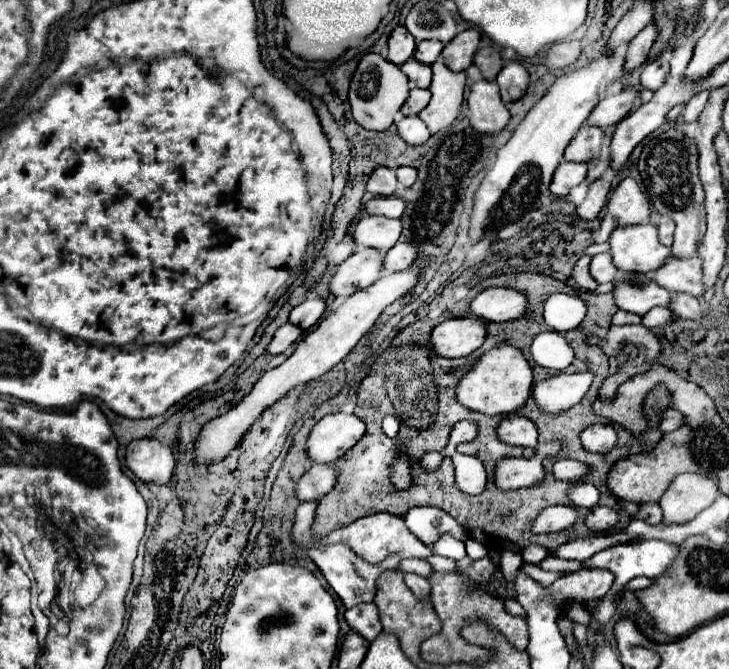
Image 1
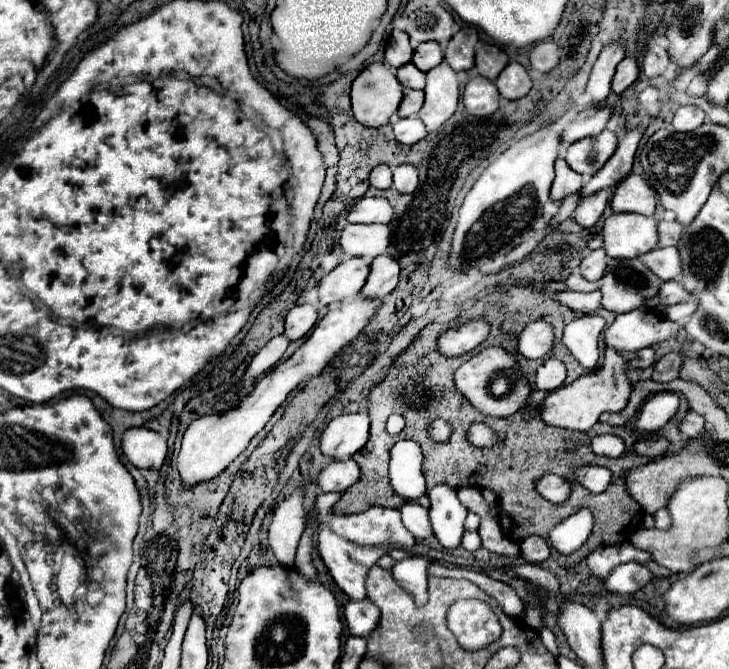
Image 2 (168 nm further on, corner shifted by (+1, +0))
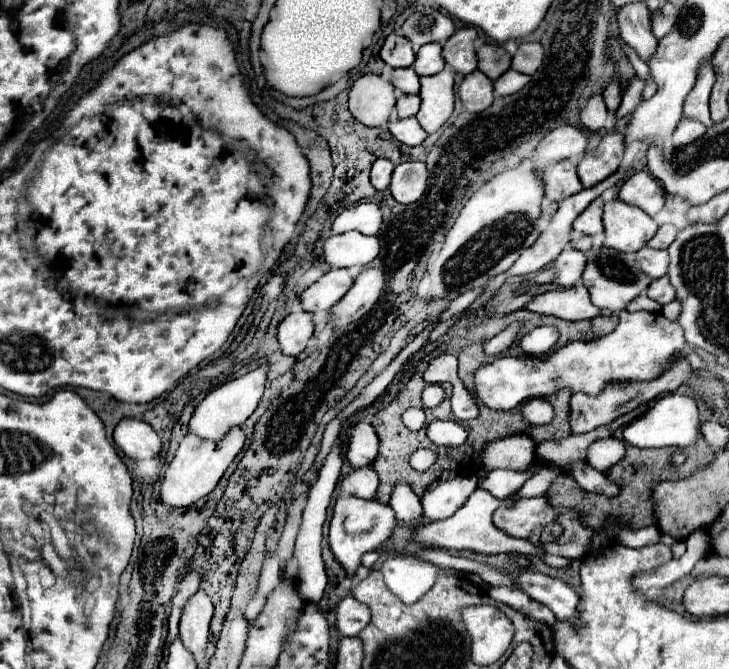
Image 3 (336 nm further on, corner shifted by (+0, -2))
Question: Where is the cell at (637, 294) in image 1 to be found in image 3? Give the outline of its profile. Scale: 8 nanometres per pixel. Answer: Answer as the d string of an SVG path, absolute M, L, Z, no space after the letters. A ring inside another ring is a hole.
M600 247L590 249L584 255L586 255L586 269L582 275L582 283L584 287L588 287L592 303L600 309L622 311L634 297L638 297L650 285L650 279L636 267L634 253L620 253L612 251L610 247Z

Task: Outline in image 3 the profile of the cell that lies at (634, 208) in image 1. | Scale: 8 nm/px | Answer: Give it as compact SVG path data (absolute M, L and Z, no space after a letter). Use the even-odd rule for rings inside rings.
M640 171L624 181L620 189L620 199L640 207L650 217L654 217L666 203L666 191L658 185L658 181L650 173Z

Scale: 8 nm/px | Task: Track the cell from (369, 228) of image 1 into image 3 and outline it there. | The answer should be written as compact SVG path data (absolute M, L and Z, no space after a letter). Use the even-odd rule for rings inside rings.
M348 231L342 235L330 235L324 243L322 257L330 267L362 267L370 263L380 251L378 237L366 237L358 231Z

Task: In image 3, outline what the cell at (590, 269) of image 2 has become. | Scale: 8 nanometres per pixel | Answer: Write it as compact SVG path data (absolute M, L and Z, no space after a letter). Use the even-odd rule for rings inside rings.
M566 247L566 249L552 261L552 269L556 271L552 283L554 283L554 285L560 285L560 287L572 287L572 285L580 283L580 277L582 277L582 273L584 273L584 267L586 267L586 257L584 257L584 253L576 251L576 249L572 249L572 247Z

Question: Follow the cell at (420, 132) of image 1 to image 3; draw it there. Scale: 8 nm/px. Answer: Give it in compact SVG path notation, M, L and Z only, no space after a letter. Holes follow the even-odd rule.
M408 117L408 119L398 119L394 123L388 123L388 131L404 145L416 147L426 139L426 131L420 127L420 123L416 121L416 117Z

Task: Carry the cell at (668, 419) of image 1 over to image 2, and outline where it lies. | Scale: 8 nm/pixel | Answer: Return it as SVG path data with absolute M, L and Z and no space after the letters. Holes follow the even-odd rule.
M689 411L685 415L685 419L679 423L679 431L683 437L697 437L703 433L703 427L705 427L705 419L701 415L697 415L695 411Z

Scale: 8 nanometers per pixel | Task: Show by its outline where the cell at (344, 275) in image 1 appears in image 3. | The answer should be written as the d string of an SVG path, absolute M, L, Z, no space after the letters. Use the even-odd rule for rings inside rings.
M330 269L300 295L302 309L308 313L328 311L344 297L344 291L352 287L352 281L354 275L348 269Z

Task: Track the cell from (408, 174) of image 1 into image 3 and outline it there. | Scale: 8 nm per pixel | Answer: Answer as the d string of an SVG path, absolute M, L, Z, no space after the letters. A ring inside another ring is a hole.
M400 163L392 173L390 193L398 203L410 205L426 191L426 179L426 163Z

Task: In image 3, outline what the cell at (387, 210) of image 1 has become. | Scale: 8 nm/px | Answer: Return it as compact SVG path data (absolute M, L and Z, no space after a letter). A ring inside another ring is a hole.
M364 201L356 207L350 207L342 211L334 223L332 231L334 233L346 233L346 231L360 231L362 235L376 235L382 225L382 213L376 203Z

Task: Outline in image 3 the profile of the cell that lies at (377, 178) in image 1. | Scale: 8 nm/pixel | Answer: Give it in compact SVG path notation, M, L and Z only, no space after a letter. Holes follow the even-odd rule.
M382 157L376 159L376 161L372 163L372 171L370 171L370 181L372 181L372 185L374 185L378 191L388 189L392 171L394 171L394 163L392 163L392 161L382 159Z

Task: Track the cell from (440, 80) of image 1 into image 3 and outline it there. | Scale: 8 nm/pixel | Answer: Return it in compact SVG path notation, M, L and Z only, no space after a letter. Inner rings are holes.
M440 71L432 77L420 77L418 95L422 103L416 119L426 133L434 133L446 123L454 109L454 73Z

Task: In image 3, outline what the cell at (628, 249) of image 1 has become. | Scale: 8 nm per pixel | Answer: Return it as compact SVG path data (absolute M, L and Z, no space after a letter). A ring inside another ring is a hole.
M620 199L606 201L604 227L606 227L604 245L624 253L634 253L642 249L658 229L656 221L648 213Z

